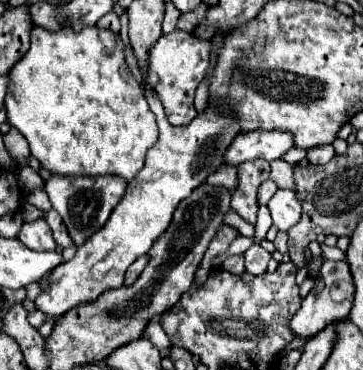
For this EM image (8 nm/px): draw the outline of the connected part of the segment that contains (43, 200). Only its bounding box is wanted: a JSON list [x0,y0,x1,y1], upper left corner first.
[27,191,51,217]

